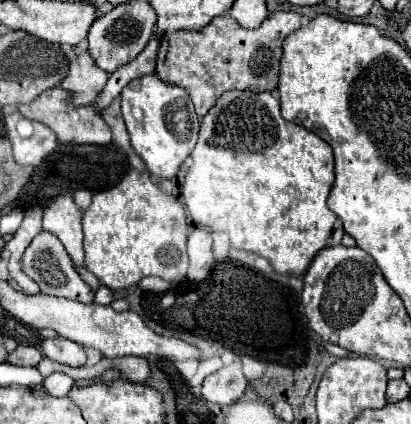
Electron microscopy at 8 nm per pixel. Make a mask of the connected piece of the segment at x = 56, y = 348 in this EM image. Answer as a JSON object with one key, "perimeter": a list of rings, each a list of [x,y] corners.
{"perimeter":[[[52,338],[42,342],[42,354],[50,360],[70,364],[70,366],[84,366],[86,354],[84,348],[66,340],[66,338]]]}

